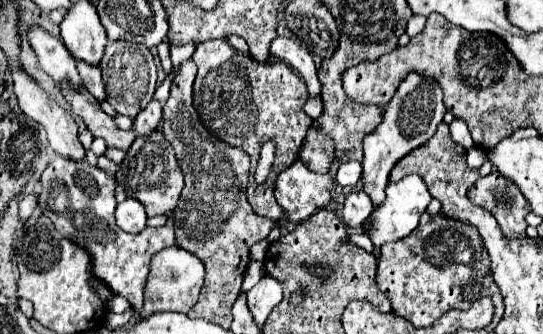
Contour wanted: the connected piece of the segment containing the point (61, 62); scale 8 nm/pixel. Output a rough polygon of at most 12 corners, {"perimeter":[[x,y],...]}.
{"perimeter":[[31,25],[27,41],[41,69],[61,83],[81,85],[75,57],[41,25]]}

